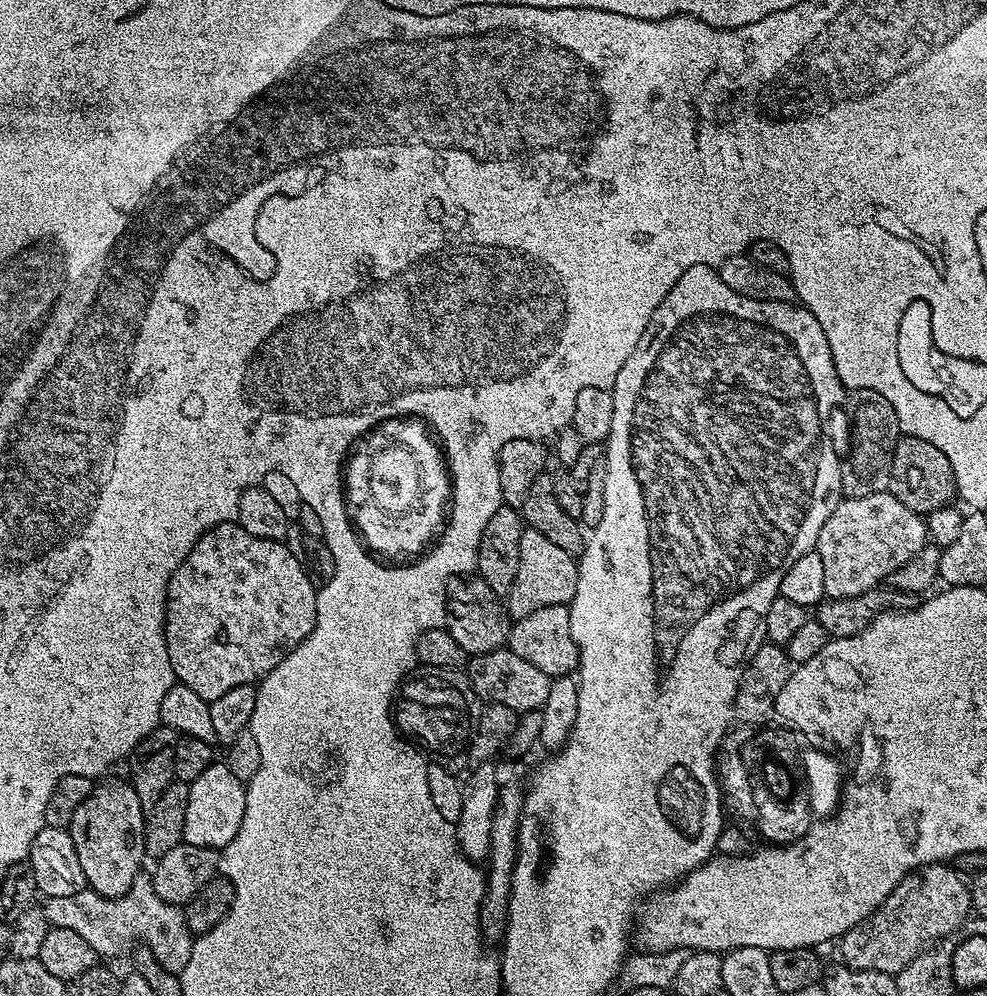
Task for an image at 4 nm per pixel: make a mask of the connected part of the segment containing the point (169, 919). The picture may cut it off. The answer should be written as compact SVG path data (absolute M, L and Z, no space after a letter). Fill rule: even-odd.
M137 878L128 892L111 898L99 896L91 890L70 894L66 898L49 896L43 910L51 927L74 930L74 934L86 938L97 957L116 956L120 952L120 944L135 945L139 942L152 951L162 967L171 972L179 974L186 962L190 962L194 934L188 928L183 907L158 898L152 889L151 879Z

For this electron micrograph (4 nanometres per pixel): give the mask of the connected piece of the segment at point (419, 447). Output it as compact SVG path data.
M416 418L385 420L367 433L347 457L342 483L346 489L348 515L361 541L381 557L423 553L445 523L446 509L450 504L450 469L441 445L430 432L428 437L427 431L429 429Z

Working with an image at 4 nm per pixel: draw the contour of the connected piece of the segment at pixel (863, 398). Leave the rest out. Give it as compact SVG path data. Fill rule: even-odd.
M851 389L846 396L846 408L847 404L848 424L852 427L852 445L848 448L848 457L845 455L840 465L842 490L847 498L866 498L870 494L885 491L891 485L892 459L894 458L896 443L900 441L902 435L900 423L898 422L898 414L894 414L894 406L890 406L890 402L886 402L886 398L882 398L882 394L878 394L874 390Z

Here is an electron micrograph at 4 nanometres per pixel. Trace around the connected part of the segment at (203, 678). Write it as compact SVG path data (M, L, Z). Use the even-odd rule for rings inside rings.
M235 522L219 524L211 528L206 534L202 534L202 538L198 538L198 542L192 547L190 554L186 554L182 566L178 566L178 570L174 570L168 583L168 605L164 611L166 650L170 654L170 666L177 681L190 686L190 690L194 690L194 694L198 694L198 698L211 702L214 698L222 698L222 694L226 694L226 690L234 690L234 686L256 684L263 680L266 674L270 674L270 670L274 670L274 666L278 666L278 662L282 662L282 658L290 655L314 630L318 588L317 585L310 582L310 578L301 564L301 557L297 553L295 556L287 548L288 546L287 543L279 540L256 538L254 534L242 530L242 526Z

